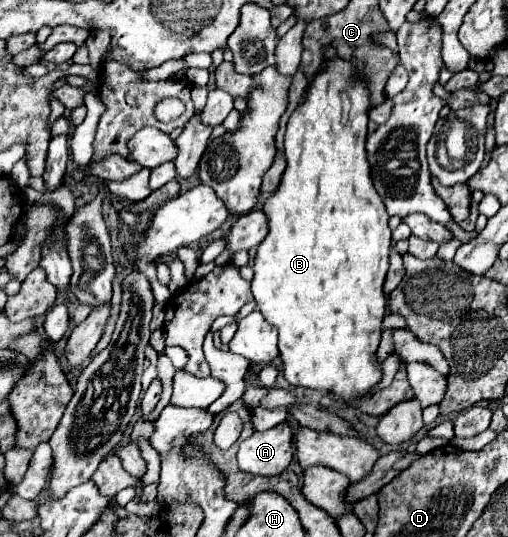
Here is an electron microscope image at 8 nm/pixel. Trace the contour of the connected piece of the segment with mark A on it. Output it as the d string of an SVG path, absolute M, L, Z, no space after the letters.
M281 422L265 432L253 432L239 444L239 468L247 474L275 476L289 468L293 460L293 430Z

